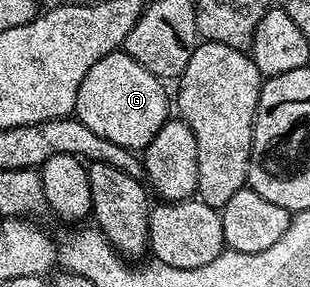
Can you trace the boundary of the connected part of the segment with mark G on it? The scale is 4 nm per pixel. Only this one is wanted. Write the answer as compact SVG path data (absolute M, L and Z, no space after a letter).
M118 50L99 58L99 62L87 70L79 85L75 116L87 126L87 130L95 130L99 138L107 138L115 142L115 146L140 153L170 119L171 96L165 93L165 88L166 85L151 74L151 70L135 62L135 58L125 51Z

